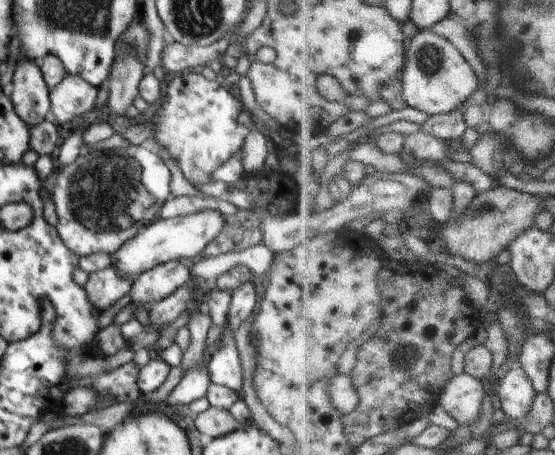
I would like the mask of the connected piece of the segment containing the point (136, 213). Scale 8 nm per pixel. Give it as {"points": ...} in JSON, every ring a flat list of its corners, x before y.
{"points":[[116,149,109,151,87,150,79,153,78,158,62,167,56,175,56,184,51,190,58,215,58,236,62,242,79,256,86,256,96,252,106,252,113,255,120,250,128,240,132,240,147,222,152,222,158,215,156,198,141,184,140,164,134,158,120,156]]}

